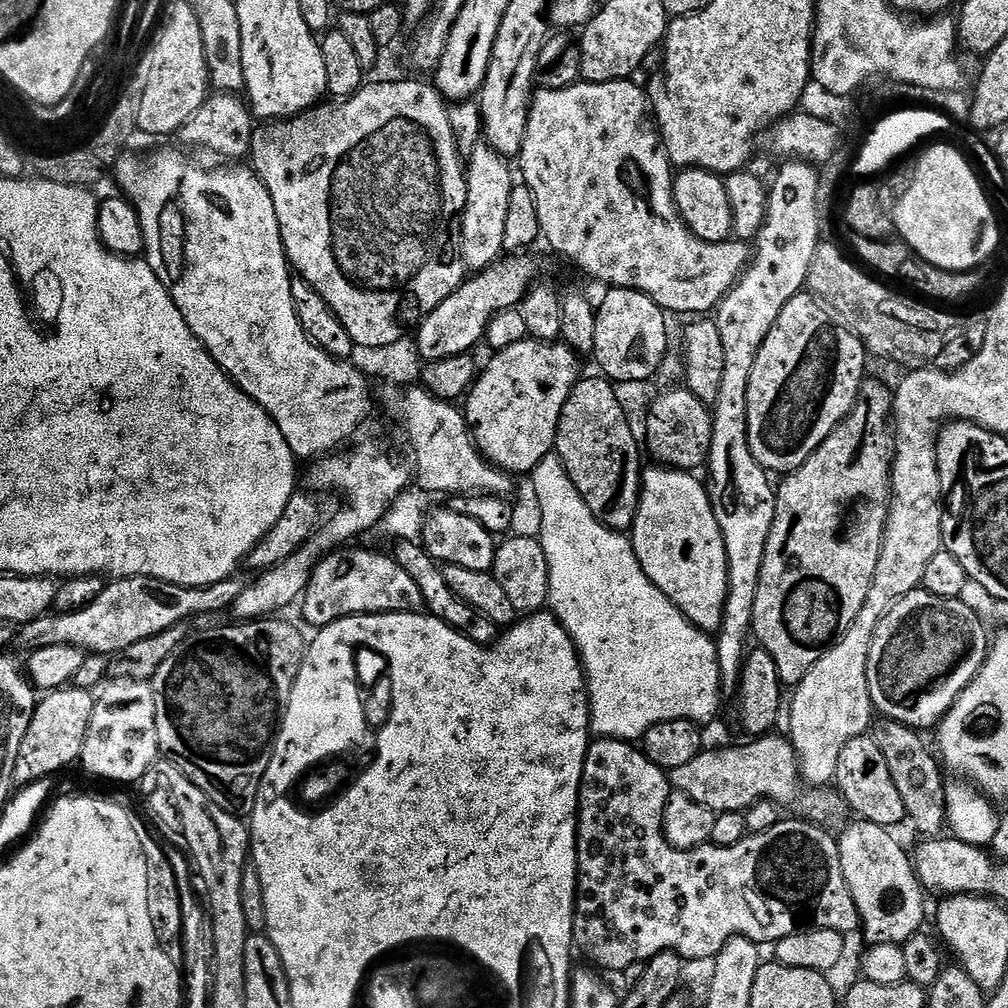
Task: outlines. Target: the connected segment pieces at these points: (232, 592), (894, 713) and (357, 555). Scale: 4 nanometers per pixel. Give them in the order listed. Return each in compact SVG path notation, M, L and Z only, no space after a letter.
M148 576L119 577L107 583L102 594L84 608L73 612L49 612L21 625L12 646L17 653L23 654L31 654L47 646L70 645L88 654L116 656L134 646L135 642L185 623L194 614L214 614L231 609L248 585L246 580L238 577L228 577L208 588L174 586Z
M917 590L900 597L880 620L868 655L873 709L907 728L935 729L982 670L990 632L963 599L947 600Z
M356 546L330 552L312 571L308 588L302 597L306 623L313 624L313 629L319 630L347 616L370 616L374 612L425 611L422 590L418 590L414 578L410 578L410 574L398 566L395 558L371 552L368 548L352 547Z

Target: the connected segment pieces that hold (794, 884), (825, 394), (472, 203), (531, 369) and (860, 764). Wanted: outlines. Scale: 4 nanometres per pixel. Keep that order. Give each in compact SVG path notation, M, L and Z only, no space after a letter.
M596 738L588 745L588 753L584 759L582 782L580 783L580 815L578 817L578 847L576 849L576 863L578 865L578 891L576 894L576 920L572 923L572 938L577 949L580 948L593 960L597 969L605 968L608 972L621 974L636 961L649 961L663 952L676 952L685 961L711 961L726 946L728 940L736 936L744 936L761 946L775 945L776 941L786 938L795 932L802 932L809 928L829 928L845 934L859 933L862 925L858 906L854 906L854 898L850 894L850 886L846 886L846 878L842 874L842 858L840 846L835 835L823 832L821 825L807 824L804 820L788 820L781 818L777 824L770 826L765 832L748 834L736 845L720 848L711 842L703 844L701 848L682 850L675 848L664 836L664 811L668 805L668 798L674 789L670 783L670 776L665 769L658 767L635 743L626 740L609 740Z
M812 294L790 298L778 314L770 334L762 342L750 370L750 386L746 394L748 411L748 445L754 458L769 473L787 474L802 465L819 450L826 438L849 416L860 387L866 379L864 373L866 349L851 328L841 322Z
M481 142L466 160L468 197L458 224L458 252L465 269L483 270L501 259L506 238L506 214L510 211L510 194L514 187L509 157L498 154Z
M525 338L514 346L506 346L495 353L488 365L483 365L475 384L467 393L468 408L466 419L480 455L489 464L505 474L524 472L530 474L553 451L556 443L556 431L562 410L572 396L572 387L576 385L577 353L563 342L544 343L538 339Z
M865 734L856 736L838 754L835 787L844 798L844 803L862 820L869 820L878 826L889 830L895 829L895 824L905 823L906 815L902 797L894 786L889 767L886 766L885 755L878 748L873 737Z

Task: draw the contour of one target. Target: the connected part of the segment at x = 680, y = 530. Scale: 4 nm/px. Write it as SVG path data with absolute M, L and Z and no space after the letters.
M667 466L645 467L640 485L640 505L636 520L630 529L632 548L636 552L642 570L670 598L670 602L683 616L700 631L716 634L724 623L724 607L728 597L728 555L716 515L712 509L712 499L703 483L695 480L688 470L677 470Z

